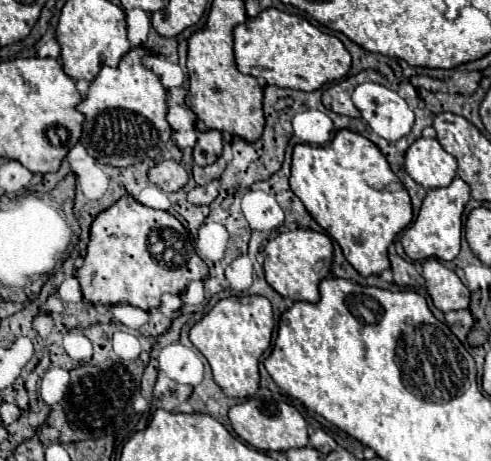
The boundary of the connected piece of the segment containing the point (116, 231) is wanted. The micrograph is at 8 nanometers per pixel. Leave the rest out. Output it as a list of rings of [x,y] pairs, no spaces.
[[[123,195],[113,207],[99,213],[91,225],[85,263],[77,269],[83,297],[93,305],[129,303],[143,311],[161,307],[165,293],[181,295],[191,281],[205,281],[209,269],[195,253],[189,233],[177,217],[141,205]]]

